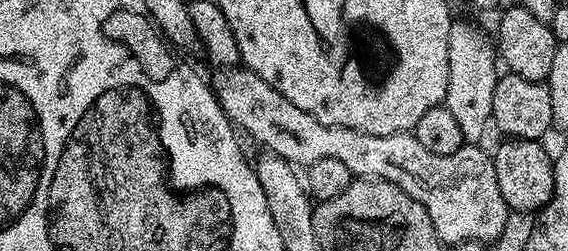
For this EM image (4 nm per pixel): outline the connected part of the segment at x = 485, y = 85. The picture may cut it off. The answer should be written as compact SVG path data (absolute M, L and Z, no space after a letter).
M454 21L451 25L451 33L447 37L447 57L449 58L449 80L443 106L449 110L451 117L455 117L455 125L461 136L464 137L466 144L480 144L485 130L490 130L491 127L493 118L491 101L495 97L495 85L499 78L499 59L495 54L494 44L491 42L490 36L488 39L479 28L472 27L469 23Z

